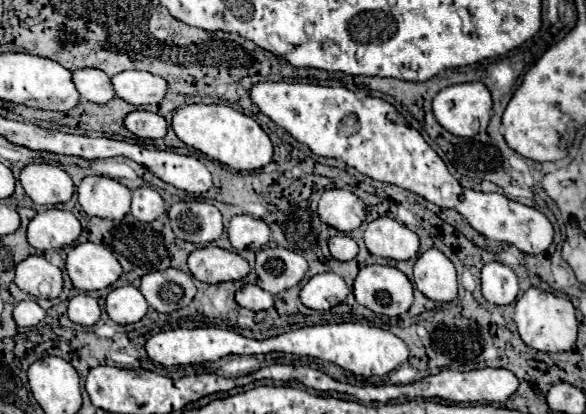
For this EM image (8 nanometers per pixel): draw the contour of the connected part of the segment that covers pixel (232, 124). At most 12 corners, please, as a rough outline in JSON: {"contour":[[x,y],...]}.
{"contour":[[186,105],[172,127],[236,171],[262,169],[274,145],[228,105]]}

